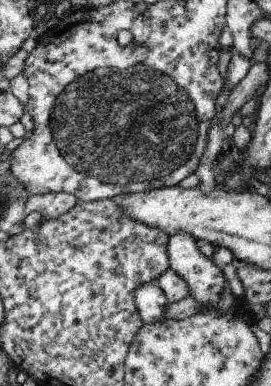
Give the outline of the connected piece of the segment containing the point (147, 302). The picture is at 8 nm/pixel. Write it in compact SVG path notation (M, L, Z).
M154 282L139 286L134 293L134 302L142 324L154 324L164 319L167 302Z

